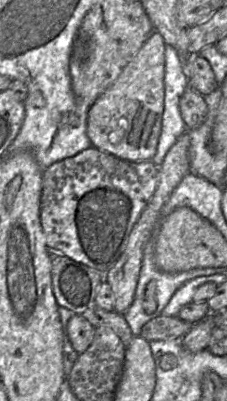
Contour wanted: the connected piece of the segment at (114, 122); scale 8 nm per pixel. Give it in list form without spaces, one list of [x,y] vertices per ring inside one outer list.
[[[153,31],[113,84],[89,108],[87,136],[96,149],[127,161],[149,161],[156,153],[164,110],[165,42]]]

